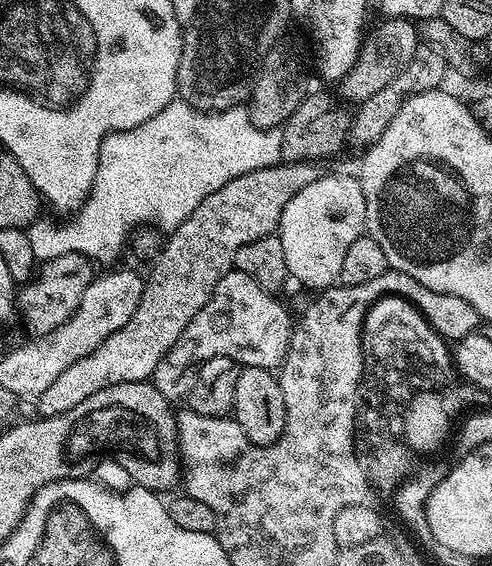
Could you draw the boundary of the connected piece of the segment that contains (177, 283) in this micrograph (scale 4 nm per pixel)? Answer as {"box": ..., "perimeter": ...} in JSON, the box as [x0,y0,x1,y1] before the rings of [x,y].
{"box":[35,163,299,418],"perimeter":[[[281,163],[231,179],[231,183],[207,195],[185,222],[168,234],[152,262],[153,270],[144,278],[139,307],[129,322],[99,343],[95,351],[67,367],[47,391],[35,398],[38,418],[63,415],[103,387],[152,378],[165,352],[205,306],[219,279],[234,268],[237,250],[255,239],[270,236],[278,228],[287,203],[299,194],[299,190],[293,191],[293,179],[279,179],[277,171],[281,171]]]}

